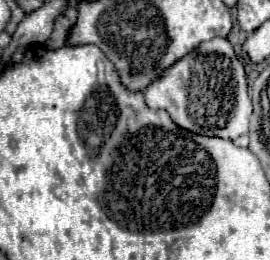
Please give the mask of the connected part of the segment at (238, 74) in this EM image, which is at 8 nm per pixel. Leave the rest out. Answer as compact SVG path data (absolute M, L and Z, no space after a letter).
M216 37L188 53L188 57L172 65L160 81L152 83L144 91L144 97L150 109L164 109L170 119L186 131L222 139L236 139L248 133L252 101L248 97L244 65L228 39Z

